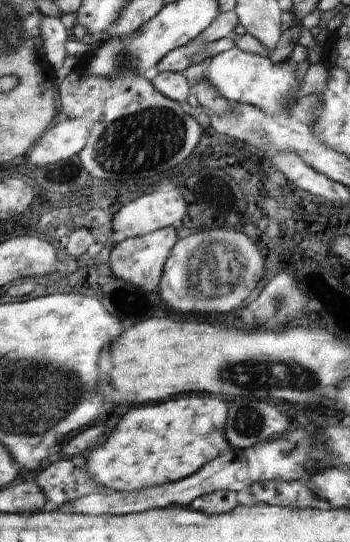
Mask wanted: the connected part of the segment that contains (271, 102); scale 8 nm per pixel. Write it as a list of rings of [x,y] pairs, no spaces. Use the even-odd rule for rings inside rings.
[[[297,43],[287,61],[273,65],[269,57],[251,54],[233,47],[212,56],[203,78],[208,83],[210,82],[210,85],[217,91],[217,95],[221,95],[231,103],[243,102],[257,105],[264,111],[280,113],[295,98],[294,92],[298,89],[299,82],[294,70],[297,65],[307,64],[308,51],[303,45]]]

